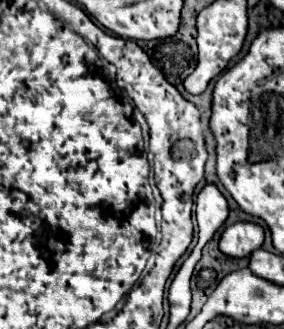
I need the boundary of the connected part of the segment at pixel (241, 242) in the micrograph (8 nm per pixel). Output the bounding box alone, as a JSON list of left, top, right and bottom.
[220,223,264,257]

